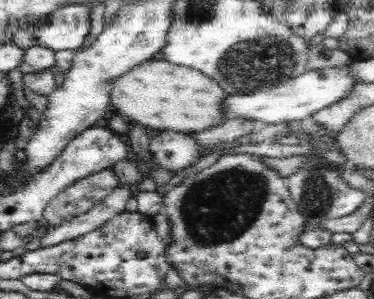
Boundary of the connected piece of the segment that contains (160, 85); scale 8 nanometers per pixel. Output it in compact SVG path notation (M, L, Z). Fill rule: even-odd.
M162 57L142 63L140 66L123 74L112 83L111 112L117 113L129 122L137 122L149 127L152 132L163 132L171 129L175 132L199 133L209 131L215 126L224 125L228 111L229 93L202 71L169 63Z

